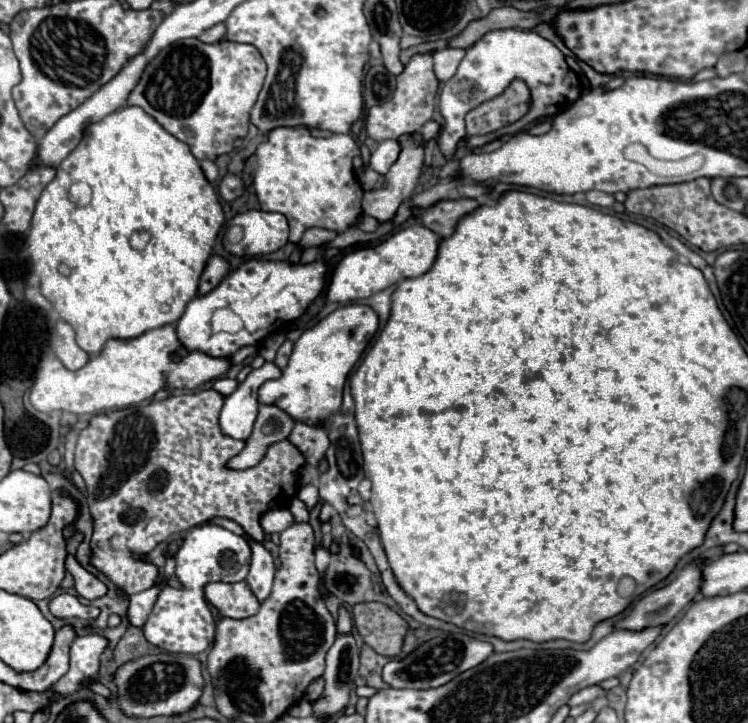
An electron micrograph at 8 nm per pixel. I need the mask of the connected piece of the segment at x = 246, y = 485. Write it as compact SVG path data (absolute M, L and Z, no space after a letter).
M217 390L171 396L159 402L151 402L147 406L97 414L89 420L89 426L79 432L75 448L75 468L87 484L87 502L95 520L91 562L125 592L137 594L155 584L157 568L143 562L143 556L151 552L159 542L163 542L169 534L173 534L173 530L191 530L209 522L213 516L223 516L241 524L253 540L263 542L265 532L261 528L261 516L273 508L289 508L291 500L297 496L305 458L301 450L293 446L287 438L271 444L263 460L253 468L225 468L225 462L245 448L245 440L235 440L221 432L219 412L223 402L225 396Z

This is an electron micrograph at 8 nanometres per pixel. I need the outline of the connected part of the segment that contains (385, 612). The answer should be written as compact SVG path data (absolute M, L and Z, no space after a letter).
M379 602L359 604L353 606L353 620L363 642L377 654L395 656L401 652L407 624L391 608Z

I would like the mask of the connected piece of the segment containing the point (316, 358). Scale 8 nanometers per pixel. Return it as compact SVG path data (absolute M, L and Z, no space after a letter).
M347 304L331 312L319 324L301 334L289 356L289 364L283 376L269 380L259 388L261 404L275 404L285 410L293 420L307 424L327 422L341 406L341 394L351 368L357 364L367 344L373 340L379 328L379 316L371 306Z

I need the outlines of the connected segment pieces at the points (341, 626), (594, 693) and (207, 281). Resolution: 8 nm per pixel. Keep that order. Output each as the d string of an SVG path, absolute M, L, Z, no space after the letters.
M339 610L339 620L337 620L337 632L339 634L351 634L353 626L351 626L351 618L347 614L347 610Z
M595 684L595 686L583 688L583 690L579 690L577 694L573 694L573 696L571 696L571 700L569 700L567 704L569 704L569 706L589 704L589 702L593 702L595 698L601 698L601 696L605 696L605 694L607 694L607 690L605 690L605 688L601 688L599 684Z
M211 256L203 274L201 274L201 282L199 282L199 294L207 294L211 292L229 272L229 262L223 256Z

